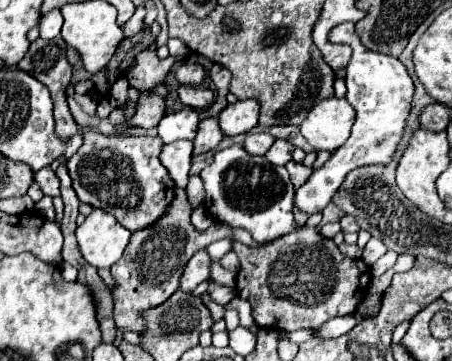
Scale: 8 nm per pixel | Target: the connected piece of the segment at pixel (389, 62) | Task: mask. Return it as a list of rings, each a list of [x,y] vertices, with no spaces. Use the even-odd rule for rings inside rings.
[[[352,22],[340,23],[336,25],[330,35],[330,41],[340,41],[344,45],[352,47],[352,59],[346,67],[346,99],[356,111],[356,121],[352,125],[352,133],[348,141],[324,163],[322,169],[314,171],[310,179],[296,189],[294,195],[294,205],[312,215],[322,211],[332,195],[338,191],[342,185],[342,179],[354,169],[354,167],[364,167],[364,165],[378,165],[378,163],[390,163],[396,145],[400,141],[402,129],[406,125],[406,117],[410,113],[410,101],[414,93],[412,79],[408,77],[406,67],[396,59],[396,57],[386,57],[382,53],[374,53],[366,49],[355,31],[355,24]]]

